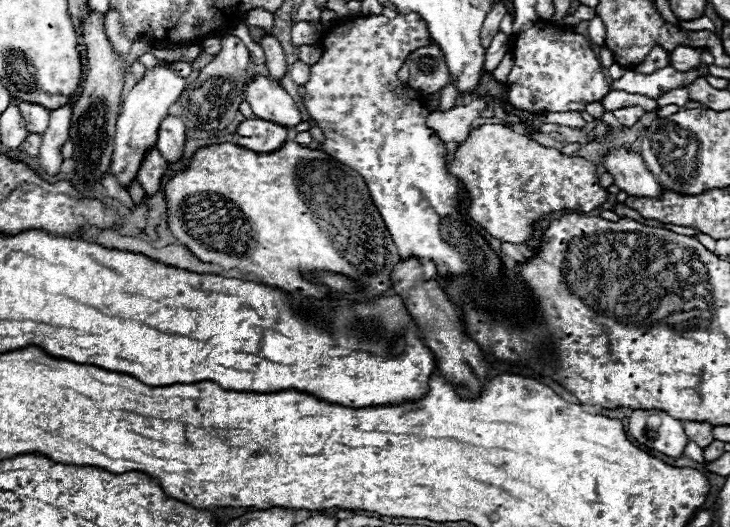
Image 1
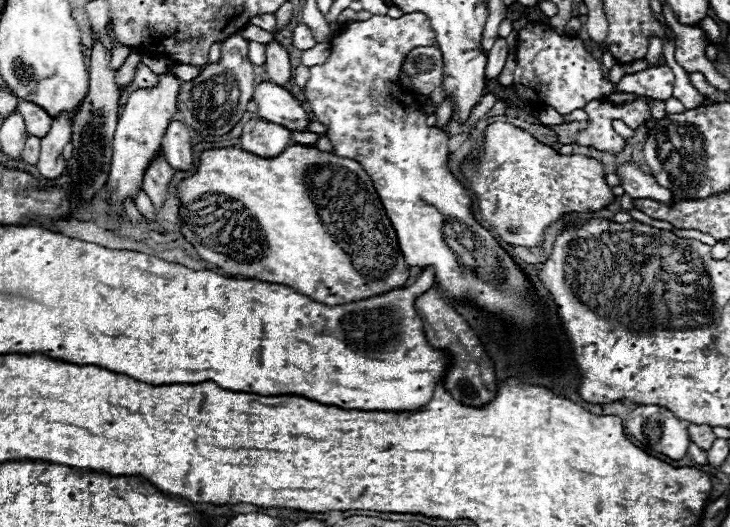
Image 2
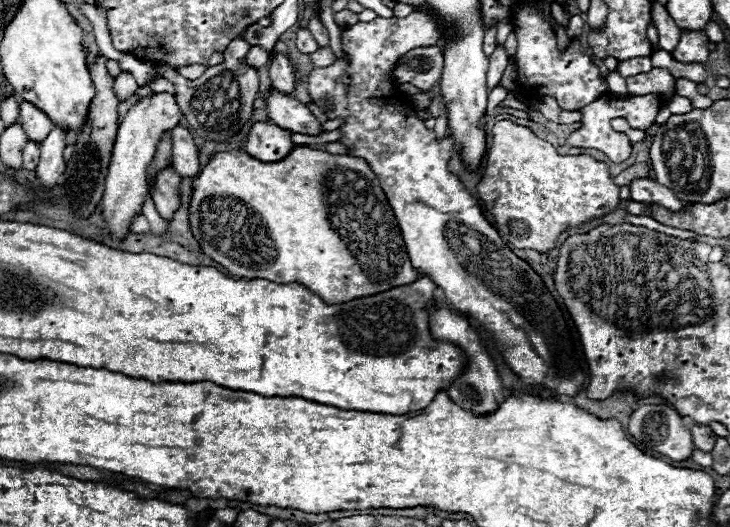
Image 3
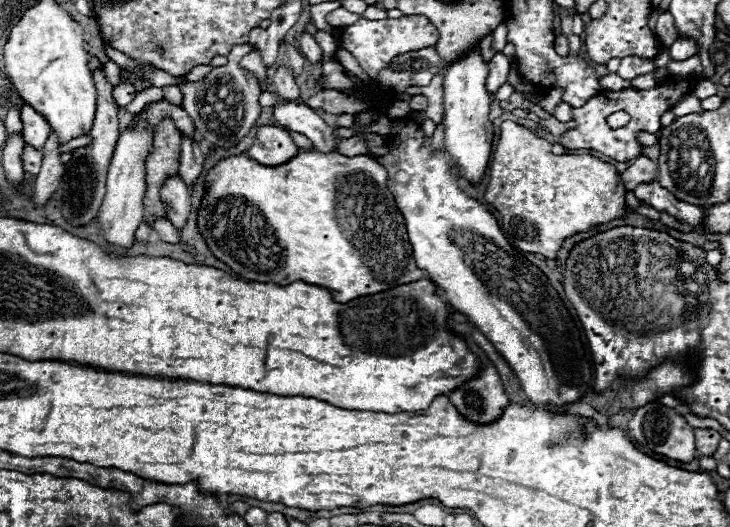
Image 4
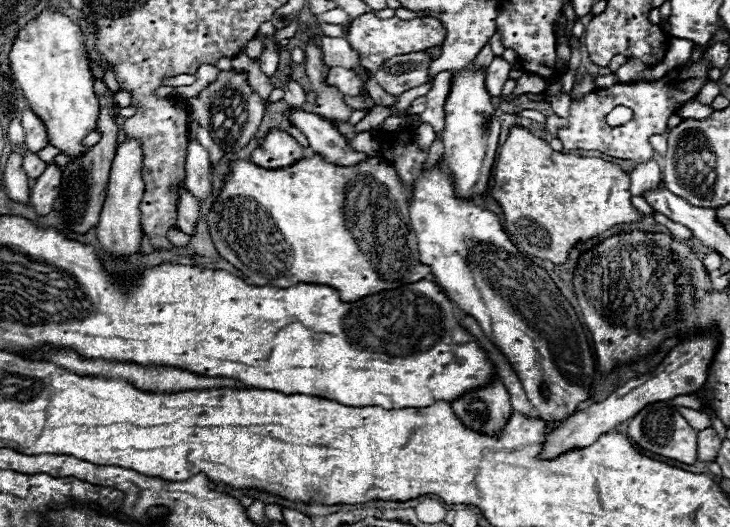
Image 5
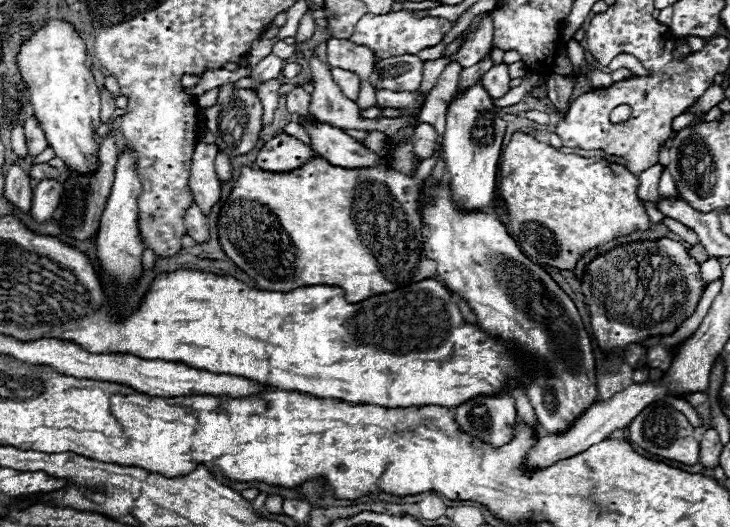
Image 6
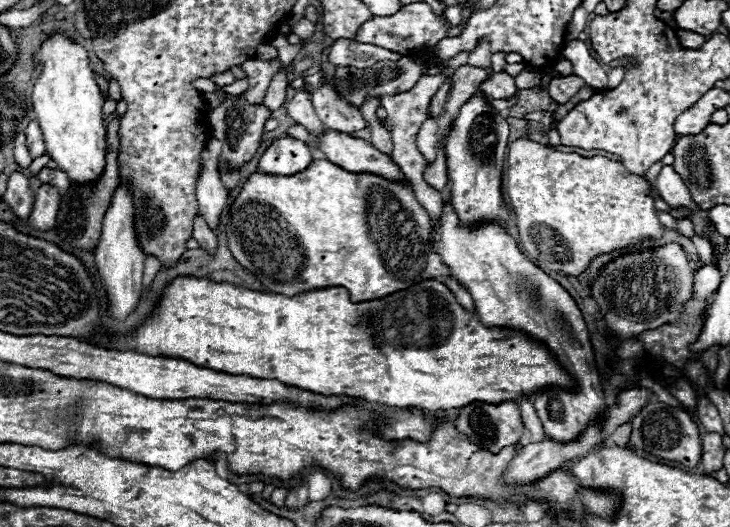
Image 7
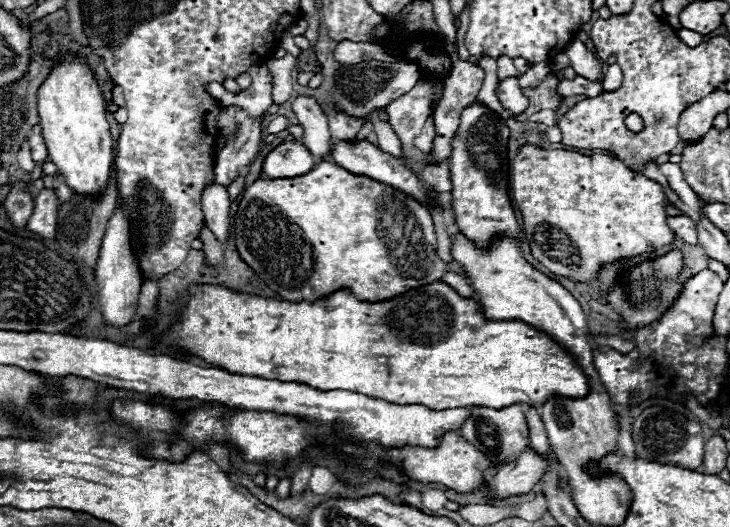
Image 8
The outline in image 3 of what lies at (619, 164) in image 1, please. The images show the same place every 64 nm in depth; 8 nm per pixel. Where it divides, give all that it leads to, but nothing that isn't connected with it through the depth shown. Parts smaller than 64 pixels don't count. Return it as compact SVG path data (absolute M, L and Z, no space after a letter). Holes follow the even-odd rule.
M636 178L630 182L630 196L636 202L646 202L646 204L660 204L672 212L682 210L684 202L676 198L676 194L662 184L658 184L654 178Z

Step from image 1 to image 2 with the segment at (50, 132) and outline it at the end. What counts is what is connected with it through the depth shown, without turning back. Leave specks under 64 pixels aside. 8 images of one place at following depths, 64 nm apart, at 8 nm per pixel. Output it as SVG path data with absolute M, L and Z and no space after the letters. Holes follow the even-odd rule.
M60 112L58 116L52 118L52 128L42 138L38 170L44 178L52 180L62 174L66 164L66 160L62 158L62 148L70 142L70 134L72 134L70 116L66 112Z

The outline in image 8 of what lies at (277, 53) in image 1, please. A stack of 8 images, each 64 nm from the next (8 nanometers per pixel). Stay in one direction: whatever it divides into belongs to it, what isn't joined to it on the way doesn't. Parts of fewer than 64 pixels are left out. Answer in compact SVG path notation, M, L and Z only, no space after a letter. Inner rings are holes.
M298 96L292 102L292 112L304 128L304 138L300 142L314 154L314 158L328 158L332 136L328 130L326 116L322 114L316 100L310 96Z

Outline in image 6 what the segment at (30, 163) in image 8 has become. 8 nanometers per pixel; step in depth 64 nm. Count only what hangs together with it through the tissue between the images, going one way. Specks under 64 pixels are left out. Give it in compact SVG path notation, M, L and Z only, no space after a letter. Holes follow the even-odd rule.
M16 124L12 128L12 150L18 154L18 158L24 158L28 154L26 138L24 138L24 128L20 124Z

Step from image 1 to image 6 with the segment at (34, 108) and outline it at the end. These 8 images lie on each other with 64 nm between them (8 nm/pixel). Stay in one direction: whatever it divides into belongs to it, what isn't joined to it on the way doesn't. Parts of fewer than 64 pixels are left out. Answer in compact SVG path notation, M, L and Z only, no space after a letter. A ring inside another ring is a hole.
M30 116L24 122L24 132L26 132L26 142L28 142L28 154L30 156L38 156L48 146L40 122L34 116Z

